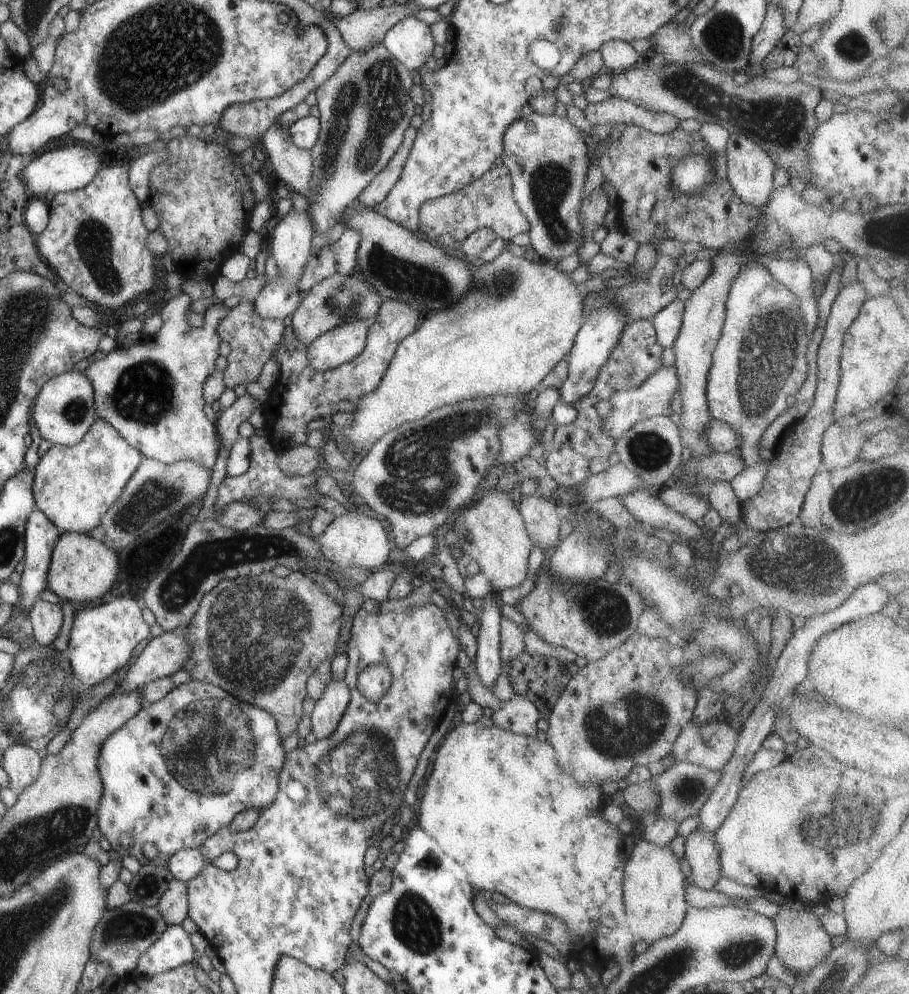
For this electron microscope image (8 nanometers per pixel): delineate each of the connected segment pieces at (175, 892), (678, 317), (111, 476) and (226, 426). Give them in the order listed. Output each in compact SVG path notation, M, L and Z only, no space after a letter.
M173 879L155 908L169 926L182 925L189 912L188 884Z
M676 299L652 318L658 342L663 350L674 346L681 330L684 308L685 302Z
M98 418L81 442L74 446L53 445L40 457L34 468L36 507L62 532L90 535L120 498L143 458L108 422Z
M248 392L238 396L234 400L234 404L223 410L218 415L216 424L216 430L220 434L220 442L224 446L233 446L236 444L236 440L239 440L239 427L248 421L258 401L253 396L249 395Z

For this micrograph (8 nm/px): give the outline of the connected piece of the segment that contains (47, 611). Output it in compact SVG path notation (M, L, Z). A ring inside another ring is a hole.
M40 600L30 610L33 634L37 645L52 645L63 626L61 606Z

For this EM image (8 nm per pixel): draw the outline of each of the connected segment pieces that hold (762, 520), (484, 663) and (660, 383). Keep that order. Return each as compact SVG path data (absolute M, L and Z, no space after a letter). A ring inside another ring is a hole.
M859 280L841 286L840 293L832 304L830 316L817 353L818 382L815 398L810 410L781 439L776 456L771 460L760 492L741 502L741 519L750 533L781 530L784 526L797 522L803 510L806 494L810 490L812 478L821 470L822 438L824 432L835 424L834 410L838 384L840 382L840 358L844 336L848 328L858 318L861 307L868 296L864 284Z
M490 593L482 598L480 612L480 633L478 634L478 653L476 654L476 669L480 682L486 688L492 689L502 672L500 649L500 630L502 612L496 600Z
M663 366L657 372L654 372L641 386L630 388L630 390L618 390L608 400L612 404L612 412L610 412L608 418L602 418L602 430L610 438L614 438L614 442L616 442L636 422L644 421L657 415L670 417L673 413L672 398L678 392L678 386L680 384L675 366Z

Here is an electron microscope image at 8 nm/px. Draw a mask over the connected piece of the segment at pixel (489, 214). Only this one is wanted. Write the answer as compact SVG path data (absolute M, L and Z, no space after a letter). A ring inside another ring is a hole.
M504 165L493 167L458 192L435 200L426 200L419 209L420 232L452 250L456 250L480 226L494 230L499 238L509 242L514 236L528 231L528 222L514 200L513 180Z

